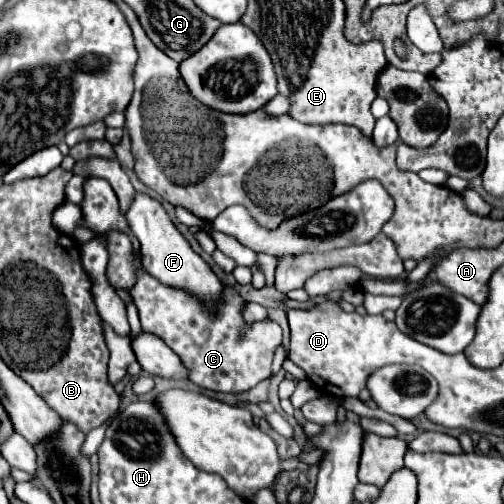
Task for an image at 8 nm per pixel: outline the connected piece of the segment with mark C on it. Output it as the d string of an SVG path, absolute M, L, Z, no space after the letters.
M141 269L131 295L139 309L143 331L163 339L189 367L189 379L199 387L241 393L273 375L271 365L275 349L282 344L282 329L269 318L253 325L245 323L241 317L243 299L231 287L225 287L225 303L215 313L207 313L195 297L157 283Z

